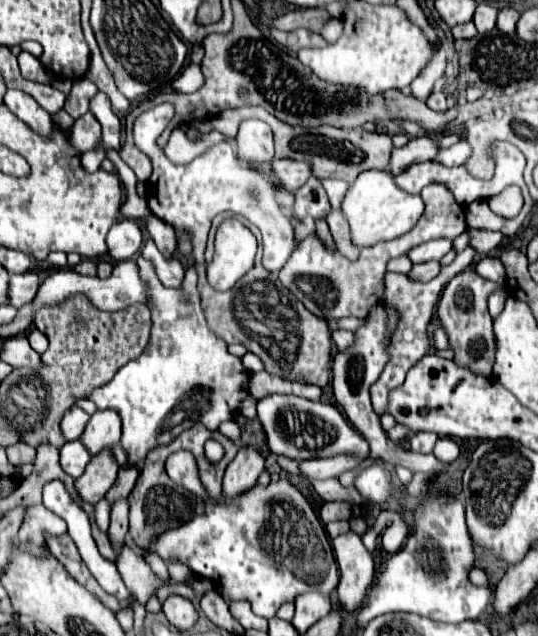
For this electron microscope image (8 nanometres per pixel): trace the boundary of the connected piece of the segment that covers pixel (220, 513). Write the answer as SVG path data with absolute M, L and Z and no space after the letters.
M175 451L167 459L167 475L189 489L191 493L199 495L207 503L207 511L203 515L197 515L191 519L187 525L165 531L161 537L153 541L155 553L165 561L165 563L183 563L195 573L197 579L211 581L211 585L227 599L233 601L249 601L251 609L255 615L271 619L275 617L277 609L287 603L295 601L297 595L307 593L307 591L317 591L323 595L331 595L331 591L339 583L339 571L337 563L333 557L333 549L329 545L325 527L321 525L317 513L313 511L311 503L289 483L287 477L279 477L277 481L271 481L267 487L255 485L243 495L235 499L221 499L221 501L211 501L205 495L205 489L199 481L199 471L197 471L197 461L193 459L193 453L189 451Z

